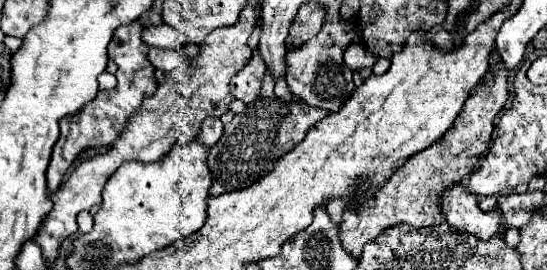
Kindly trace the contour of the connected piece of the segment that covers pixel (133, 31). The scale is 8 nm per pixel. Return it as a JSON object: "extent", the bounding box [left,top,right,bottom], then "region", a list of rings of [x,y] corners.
{"extent":[47,19,157,191],"region":[[[135,19],[129,25],[121,25],[115,31],[113,41],[109,43],[109,59],[113,59],[117,63],[117,87],[109,89],[109,91],[99,91],[97,97],[89,103],[85,103],[85,107],[81,107],[79,111],[65,115],[61,119],[61,135],[59,141],[53,147],[53,155],[51,155],[51,163],[47,167],[47,183],[49,183],[49,191],[57,191],[63,185],[65,173],[69,171],[69,167],[73,165],[73,161],[87,149],[107,149],[115,143],[115,139],[123,133],[123,129],[127,127],[127,119],[141,107],[143,99],[153,95],[157,91],[157,79],[155,79],[155,67],[151,65],[147,53],[149,53],[149,45],[141,39],[143,33],[143,23],[141,19]]]}

